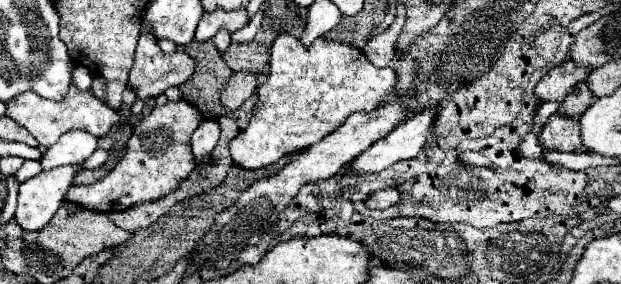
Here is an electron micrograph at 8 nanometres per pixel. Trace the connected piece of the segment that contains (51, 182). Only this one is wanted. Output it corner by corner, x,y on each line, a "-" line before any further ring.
96,150
82,166
60,166
54,170
44,170
38,176
26,180
24,184
20,184
20,192
18,192
18,208
16,208
16,222
20,224
20,228
24,230
40,230
42,226
46,226
50,222
50,216
54,216
54,212
60,208
66,190
72,186
72,178
80,168
100,168
106,160
108,160
108,150

